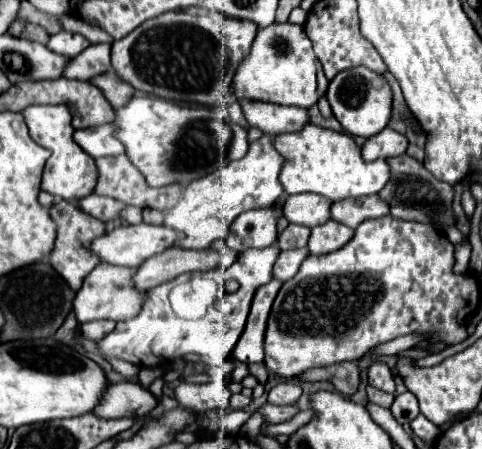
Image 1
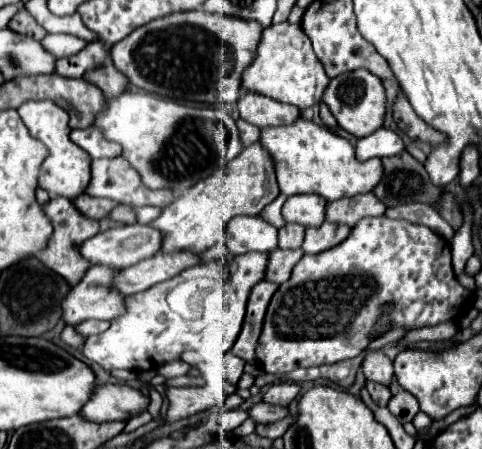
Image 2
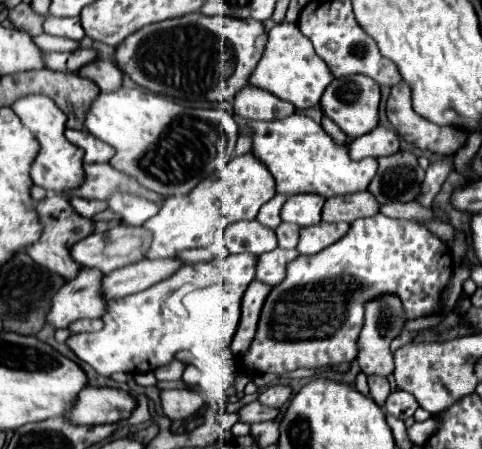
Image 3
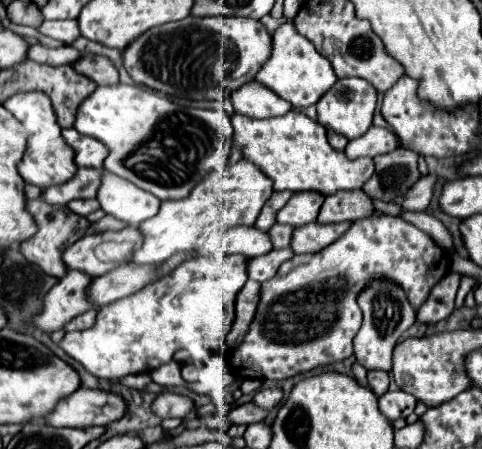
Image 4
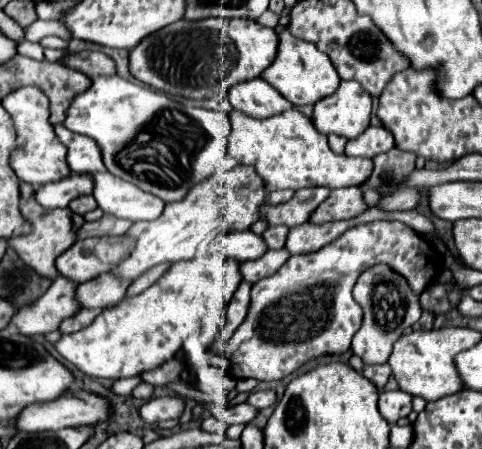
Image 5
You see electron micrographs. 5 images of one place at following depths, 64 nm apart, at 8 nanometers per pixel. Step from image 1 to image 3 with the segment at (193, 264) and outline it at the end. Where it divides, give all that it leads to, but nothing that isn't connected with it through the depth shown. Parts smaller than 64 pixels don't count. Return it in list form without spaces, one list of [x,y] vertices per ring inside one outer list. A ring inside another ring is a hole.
[[[176,258],[166,260],[140,260],[118,268],[102,278],[102,298],[116,300],[142,292],[156,282],[172,276],[182,264]]]

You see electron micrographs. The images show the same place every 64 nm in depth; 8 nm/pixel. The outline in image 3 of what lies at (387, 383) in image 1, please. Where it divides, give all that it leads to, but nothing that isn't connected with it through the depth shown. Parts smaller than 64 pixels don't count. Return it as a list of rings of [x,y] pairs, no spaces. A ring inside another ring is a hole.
[[[376,296],[372,300],[368,300],[366,308],[364,308],[364,326],[362,332],[358,336],[358,364],[366,374],[378,374],[378,376],[390,376],[394,370],[394,362],[392,362],[392,352],[390,352],[390,344],[392,340],[404,330],[408,318],[404,316],[404,308],[400,304],[398,296]]]

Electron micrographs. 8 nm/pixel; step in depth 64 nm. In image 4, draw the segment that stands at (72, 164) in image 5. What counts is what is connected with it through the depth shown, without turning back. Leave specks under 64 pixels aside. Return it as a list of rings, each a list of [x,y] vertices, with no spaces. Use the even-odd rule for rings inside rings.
[[[72,128],[62,130],[62,138],[74,150],[74,162],[78,168],[104,168],[108,148],[94,138],[82,136]]]

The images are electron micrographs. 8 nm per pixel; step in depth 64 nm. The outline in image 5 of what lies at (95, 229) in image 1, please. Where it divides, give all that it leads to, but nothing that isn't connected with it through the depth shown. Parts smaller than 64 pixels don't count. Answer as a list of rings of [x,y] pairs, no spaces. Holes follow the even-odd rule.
[[[28,200],[22,208],[20,208],[22,216],[32,224],[32,232],[10,238],[8,246],[16,248],[16,254],[20,256],[20,260],[24,260],[24,264],[28,264],[30,268],[34,268],[36,272],[40,272],[40,276],[44,278],[58,278],[54,260],[56,256],[60,256],[64,250],[68,250],[72,246],[72,242],[76,242],[76,230],[84,224],[84,218],[74,214],[70,208],[56,208],[56,210],[46,210],[40,204],[36,204],[34,200]]]

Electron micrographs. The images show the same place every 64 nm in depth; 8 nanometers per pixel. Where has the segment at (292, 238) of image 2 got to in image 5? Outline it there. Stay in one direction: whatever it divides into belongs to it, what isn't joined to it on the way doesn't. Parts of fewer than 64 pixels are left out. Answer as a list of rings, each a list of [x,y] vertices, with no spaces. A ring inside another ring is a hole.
[[[270,226],[270,228],[266,228],[262,238],[264,238],[268,248],[284,248],[286,234],[288,234],[286,226]]]

